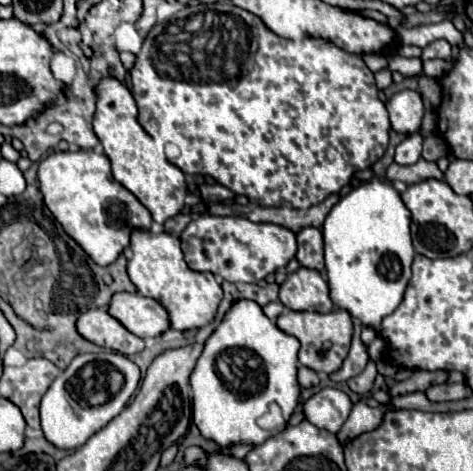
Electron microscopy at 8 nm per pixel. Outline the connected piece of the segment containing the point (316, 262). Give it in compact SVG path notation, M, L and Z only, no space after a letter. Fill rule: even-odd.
M305 228L296 236L298 249L297 260L305 268L315 268L319 272L325 270L324 242L319 228Z

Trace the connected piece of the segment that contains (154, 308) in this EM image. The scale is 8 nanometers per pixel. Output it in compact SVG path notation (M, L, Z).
M119 292L111 300L111 316L117 318L129 332L139 338L161 336L169 326L169 316L163 304L141 294Z

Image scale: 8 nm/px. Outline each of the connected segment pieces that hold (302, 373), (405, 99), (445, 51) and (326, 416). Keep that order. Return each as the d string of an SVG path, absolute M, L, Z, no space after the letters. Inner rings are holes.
M299 366L299 384L301 384L303 388L315 388L315 386L319 386L319 376L317 376L317 372L313 372L311 368Z
M403 90L393 94L387 102L387 112L391 118L391 128L399 134L419 132L423 120L423 100L415 90Z
M435 40L423 50L421 58L451 58L451 44L447 40Z
M323 388L319 394L309 398L303 406L305 406L305 416L311 424L329 430L331 434L337 434L345 424L353 404L345 392L337 388Z

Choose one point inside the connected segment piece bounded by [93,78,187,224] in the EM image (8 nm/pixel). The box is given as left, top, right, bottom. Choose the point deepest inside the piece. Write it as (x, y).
(136, 162)

